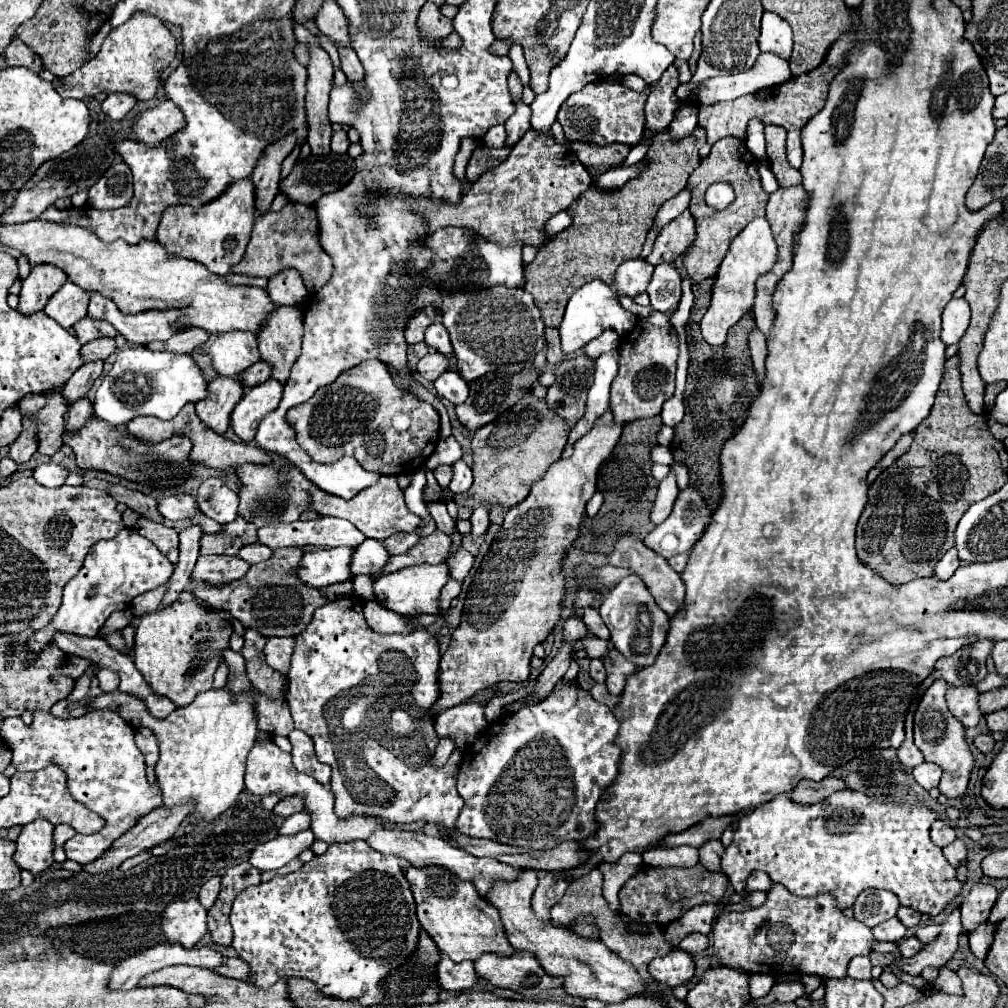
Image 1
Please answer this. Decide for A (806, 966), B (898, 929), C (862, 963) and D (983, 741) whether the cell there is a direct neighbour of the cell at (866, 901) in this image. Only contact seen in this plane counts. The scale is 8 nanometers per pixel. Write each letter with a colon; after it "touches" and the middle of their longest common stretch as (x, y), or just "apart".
A: touches (862, 922)
B: touches (883, 922)
C: apart
D: apart

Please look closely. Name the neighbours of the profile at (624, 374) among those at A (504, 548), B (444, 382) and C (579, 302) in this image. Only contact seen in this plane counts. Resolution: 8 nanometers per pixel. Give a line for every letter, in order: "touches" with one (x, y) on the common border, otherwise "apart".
A: touches (614, 418)
B: apart
C: touches (631, 329)

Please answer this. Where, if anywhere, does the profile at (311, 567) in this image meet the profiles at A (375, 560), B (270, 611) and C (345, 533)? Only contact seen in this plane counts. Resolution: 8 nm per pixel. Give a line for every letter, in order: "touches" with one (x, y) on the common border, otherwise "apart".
A: touches (349, 563)
B: touches (300, 579)
C: touches (335, 546)

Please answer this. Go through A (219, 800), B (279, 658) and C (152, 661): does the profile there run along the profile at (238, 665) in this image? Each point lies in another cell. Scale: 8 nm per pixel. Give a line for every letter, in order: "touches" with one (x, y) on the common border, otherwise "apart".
A: touches (238, 694)
B: apart
C: touches (223, 651)

